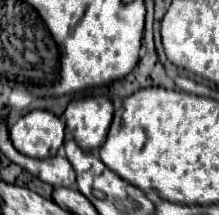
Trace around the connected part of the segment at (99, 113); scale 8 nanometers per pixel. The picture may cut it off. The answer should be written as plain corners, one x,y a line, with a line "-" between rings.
108,97
74,99
64,111
66,129
72,133
78,147
82,147
86,153
98,149
104,143
112,117
114,105

